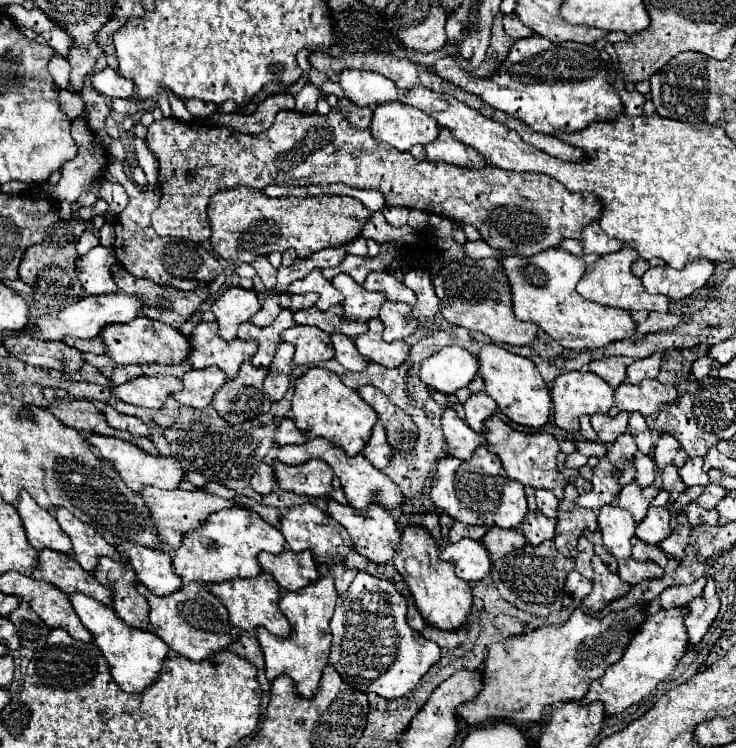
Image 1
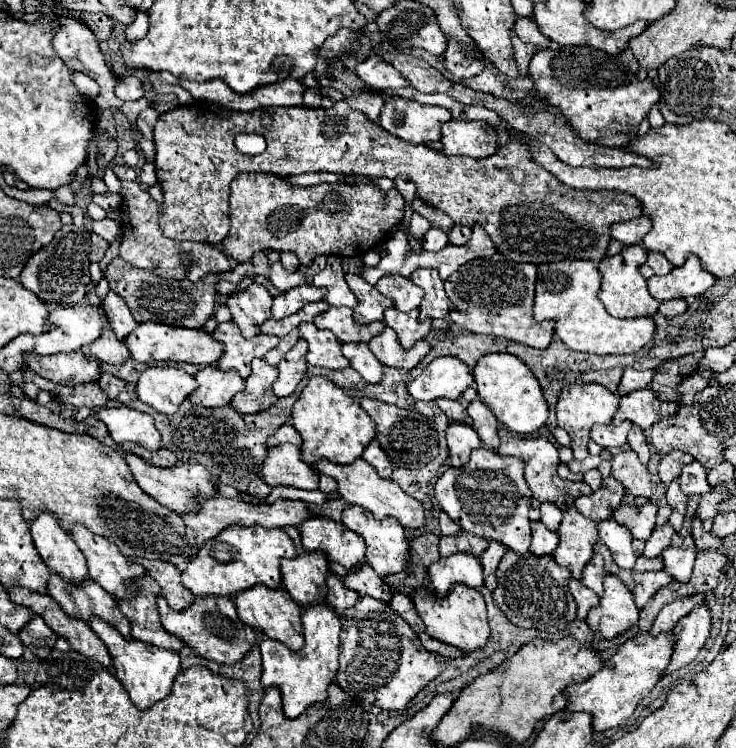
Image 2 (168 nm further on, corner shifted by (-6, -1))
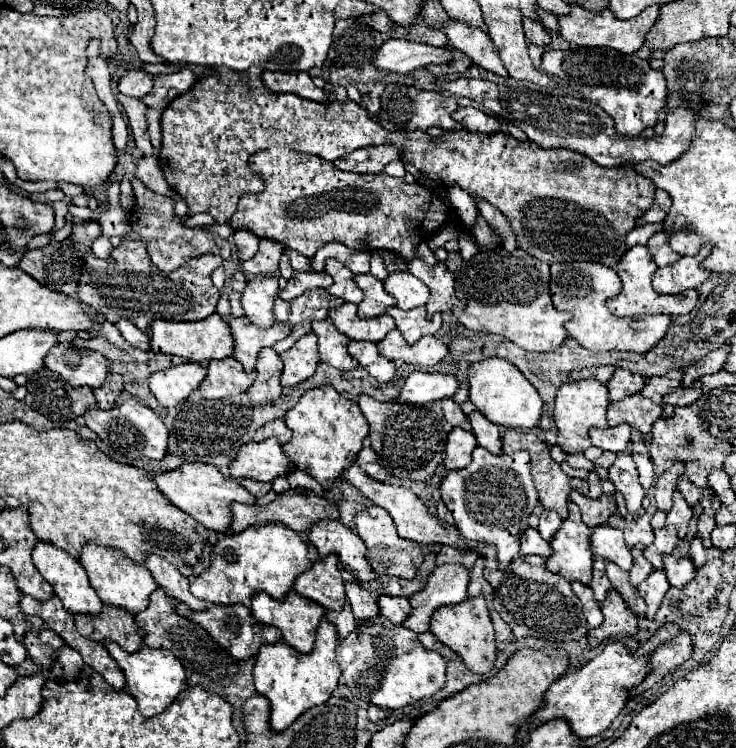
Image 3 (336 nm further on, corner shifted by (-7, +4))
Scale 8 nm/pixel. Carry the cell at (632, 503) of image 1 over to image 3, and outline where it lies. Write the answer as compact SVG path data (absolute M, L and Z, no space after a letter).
M645 512L637 520L625 520L621 514L613 514L607 520L609 526L621 528L625 534L625 542L629 548L633 548L637 542L649 546L653 542L653 528L651 528L651 514Z

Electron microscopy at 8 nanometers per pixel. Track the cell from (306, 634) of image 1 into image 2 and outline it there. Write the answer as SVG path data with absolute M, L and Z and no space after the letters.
M326 603L304 607L302 625L304 625L304 637L306 637L306 645L302 651L290 651L286 645L272 639L262 639L258 645L262 653L260 683L264 689L276 687L280 691L286 719L296 719L306 707L314 703L322 703L328 697L326 691L338 671L338 653L340 653L338 635L340 635L342 623L340 623L340 617L334 613L334 609Z

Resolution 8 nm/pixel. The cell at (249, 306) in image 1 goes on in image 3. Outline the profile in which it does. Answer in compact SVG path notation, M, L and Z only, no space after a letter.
M257 276L247 282L247 288L241 292L241 306L251 324L259 328L269 328L275 324L273 302L277 298L277 278L275 276Z

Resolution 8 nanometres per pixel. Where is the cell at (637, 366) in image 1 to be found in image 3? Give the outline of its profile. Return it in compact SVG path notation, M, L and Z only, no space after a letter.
M617 368L611 376L611 380L607 382L609 388L609 398L611 400L623 400L627 396L633 396L637 392L641 392L641 388L645 386L645 376L625 370L625 368Z

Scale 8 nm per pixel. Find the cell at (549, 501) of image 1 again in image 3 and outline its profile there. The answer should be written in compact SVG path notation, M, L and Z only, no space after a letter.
M543 510L543 514L539 516L539 526L537 526L541 536L545 540L551 540L555 532L559 530L559 526L561 526L561 516L555 510Z

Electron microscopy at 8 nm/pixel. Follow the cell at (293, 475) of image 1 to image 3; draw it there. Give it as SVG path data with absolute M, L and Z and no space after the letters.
M267 438L263 442L245 444L229 470L233 478L273 482L277 476L287 476L291 470L297 470L297 466L283 452L283 444L277 438Z

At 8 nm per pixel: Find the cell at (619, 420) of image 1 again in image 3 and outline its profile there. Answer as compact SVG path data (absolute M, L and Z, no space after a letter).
M619 424L615 428L609 426L609 428L591 428L589 430L593 446L599 446L599 448L611 450L611 452L627 450L629 434L631 434L631 426L627 426L627 424Z

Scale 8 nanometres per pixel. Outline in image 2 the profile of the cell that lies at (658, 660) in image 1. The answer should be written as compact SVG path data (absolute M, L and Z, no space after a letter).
M640 633L632 639L628 639L626 643L622 643L618 647L618 651L608 657L600 671L594 673L592 677L588 677L584 683L574 683L574 685L568 685L566 687L566 711L584 711L584 713L590 713L592 715L592 729L594 731L608 731L612 727L618 727L622 725L636 709L636 705L646 697L650 695L652 687L658 683L658 679L662 677L662 671L666 669L666 665L670 663L670 655L672 655L672 633L660 633L660 637L652 637L650 633Z

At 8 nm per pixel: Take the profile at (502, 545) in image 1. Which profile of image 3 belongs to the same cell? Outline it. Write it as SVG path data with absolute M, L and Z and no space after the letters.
M479 556L475 566L471 568L471 584L469 584L469 592L467 592L469 596L491 596L493 594L491 584L483 576L483 566L485 566L485 558Z

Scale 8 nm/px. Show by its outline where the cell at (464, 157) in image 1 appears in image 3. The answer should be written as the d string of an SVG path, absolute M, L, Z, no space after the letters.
M459 108L453 114L453 120L463 124L467 132L479 132L479 134L493 134L501 128L497 120L493 120L487 112L477 110L477 108Z

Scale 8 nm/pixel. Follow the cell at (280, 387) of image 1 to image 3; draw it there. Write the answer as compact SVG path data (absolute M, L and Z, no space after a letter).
M305 334L299 342L295 342L293 348L281 354L281 360L285 364L281 374L281 386L297 386L299 382L313 376L319 364L315 334Z

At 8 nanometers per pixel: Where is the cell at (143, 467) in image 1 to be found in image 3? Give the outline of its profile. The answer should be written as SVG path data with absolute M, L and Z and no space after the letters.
M183 464L169 472L157 472L151 474L151 480L159 486L161 494L179 510L193 516L197 522L201 522L205 528L215 532L229 532L231 522L231 502L243 502L253 504L255 496L247 494L247 490L237 480L225 480L225 476L213 466L213 464Z

